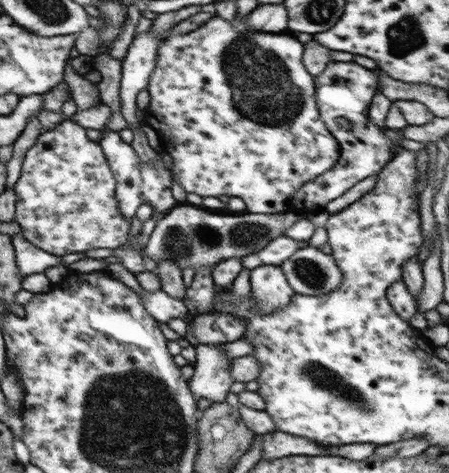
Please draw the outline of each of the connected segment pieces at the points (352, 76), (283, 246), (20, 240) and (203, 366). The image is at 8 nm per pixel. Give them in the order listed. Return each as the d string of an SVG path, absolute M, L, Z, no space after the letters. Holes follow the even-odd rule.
M332 61L315 77L315 99L320 118L338 141L340 156L329 171L303 184L301 189L290 197L289 210L306 214L306 218L312 219L314 214L324 210L328 202L348 192L354 184L372 174L377 175L400 151L400 148L386 138L386 131L372 124L369 117L369 106L376 91L383 92L379 90L377 74L354 61ZM340 117L347 118L352 123L350 129L344 129L336 122Z
M282 235L270 240L263 249L243 256L241 265L250 270L266 265L280 267L285 260L288 260L294 252L302 247L304 246L300 246L298 240Z
M21 233L11 237L13 247L15 248L16 264L22 278L44 272L51 266L60 265L60 256L44 252L41 248L28 242Z
M199 344L196 349L194 376L188 381L194 399L206 398L212 403L225 402L234 384L230 377L232 360L228 357L224 344Z

